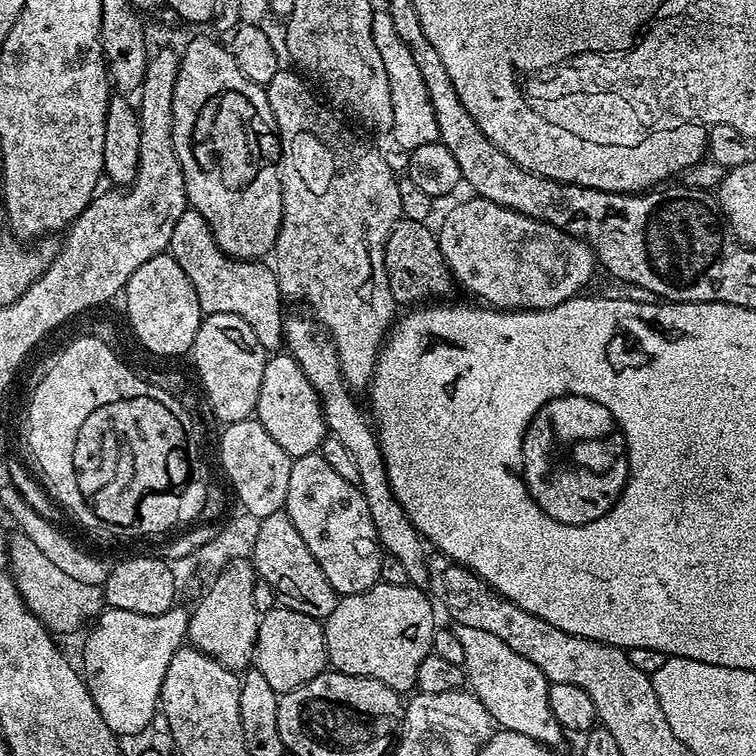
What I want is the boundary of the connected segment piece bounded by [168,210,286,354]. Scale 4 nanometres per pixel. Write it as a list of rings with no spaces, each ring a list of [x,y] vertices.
[[[185,210],[182,218],[174,222],[174,234],[170,234],[168,252],[182,266],[186,273],[186,278],[190,278],[190,286],[194,286],[194,294],[198,294],[198,306],[204,316],[210,314],[238,314],[250,330],[254,330],[254,335],[258,342],[262,342],[265,352],[272,354],[277,351],[276,347],[284,344],[284,321],[286,319],[285,305],[282,303],[280,287],[276,281],[275,271],[268,268],[260,260],[235,260],[233,256],[228,256],[218,246],[216,239],[212,237],[210,226],[202,214],[191,210]]]

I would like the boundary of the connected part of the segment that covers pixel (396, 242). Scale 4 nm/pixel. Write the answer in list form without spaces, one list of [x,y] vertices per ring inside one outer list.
[[[401,219],[390,230],[384,243],[384,265],[390,282],[390,290],[397,301],[408,303],[432,302],[444,298],[451,288],[454,288],[452,271],[442,258],[440,242],[435,231],[428,229],[429,225],[422,221]]]

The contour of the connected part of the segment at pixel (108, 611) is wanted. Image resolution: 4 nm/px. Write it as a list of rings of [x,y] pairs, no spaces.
[[[173,606],[161,616],[139,616],[130,610],[105,607],[87,629],[82,675],[98,714],[102,714],[102,722],[110,726],[117,738],[136,736],[151,726],[155,716],[157,719],[166,666],[170,666],[170,658],[189,639],[190,612],[187,607],[180,607]]]

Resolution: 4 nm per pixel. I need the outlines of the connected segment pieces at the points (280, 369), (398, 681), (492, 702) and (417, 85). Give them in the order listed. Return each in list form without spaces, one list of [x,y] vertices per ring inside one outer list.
[[[287,354],[269,355],[266,370],[262,370],[262,390],[258,394],[254,416],[266,434],[270,434],[270,438],[293,458],[317,451],[326,435],[324,411],[318,394],[310,384],[310,378],[302,372],[302,366]]]
[[[378,582],[373,588],[367,588],[358,594],[340,596],[334,610],[327,620],[323,621],[328,664],[342,674],[369,676],[390,686],[395,692],[411,693],[416,688],[418,666],[422,666],[422,658],[432,652],[432,636],[438,627],[432,608],[434,609],[434,604],[429,593],[410,583],[394,586]]]
[[[456,624],[454,631],[462,645],[462,667],[467,687],[480,699],[482,706],[486,706],[493,721],[503,731],[526,734],[526,738],[534,738],[549,746],[556,746],[560,739],[565,739],[564,729],[558,718],[554,718],[554,710],[550,710],[548,679],[534,662],[530,662],[530,658],[522,658],[522,654],[510,650],[502,638],[486,630]]]
[[[386,8],[373,11],[371,18],[371,33],[374,46],[381,55],[382,64],[386,68],[387,78],[390,80],[391,105],[394,109],[394,122],[392,123],[391,137],[397,144],[409,152],[418,146],[430,145],[439,141],[438,124],[435,121],[434,110],[430,104],[429,92],[426,84],[411,57],[410,50],[395,32],[394,22]]]

